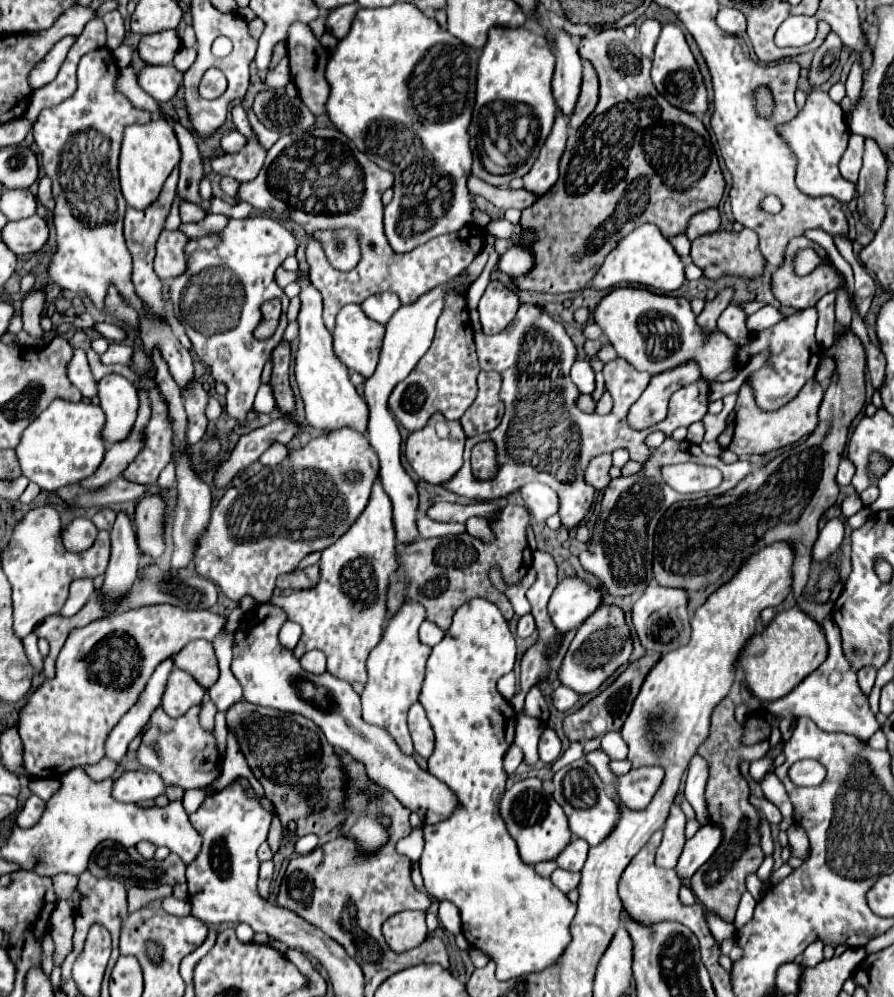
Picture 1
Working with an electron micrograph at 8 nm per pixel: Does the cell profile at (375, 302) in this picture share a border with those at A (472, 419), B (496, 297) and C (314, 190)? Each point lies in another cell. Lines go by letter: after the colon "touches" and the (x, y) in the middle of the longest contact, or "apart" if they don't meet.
A: apart
B: apart
C: touches (383, 292)

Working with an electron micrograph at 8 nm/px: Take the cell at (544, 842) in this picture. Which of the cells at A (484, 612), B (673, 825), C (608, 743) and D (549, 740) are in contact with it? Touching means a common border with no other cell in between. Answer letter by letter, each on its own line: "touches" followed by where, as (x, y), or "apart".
A: touches (510, 833)
B: apart
C: apart
D: apart

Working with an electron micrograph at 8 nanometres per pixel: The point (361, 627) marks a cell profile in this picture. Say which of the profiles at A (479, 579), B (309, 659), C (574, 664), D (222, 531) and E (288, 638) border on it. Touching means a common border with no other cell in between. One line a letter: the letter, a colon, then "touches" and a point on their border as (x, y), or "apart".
A: touches (392, 580)
B: touches (319, 651)
C: apart
D: touches (357, 518)
E: touches (299, 634)

